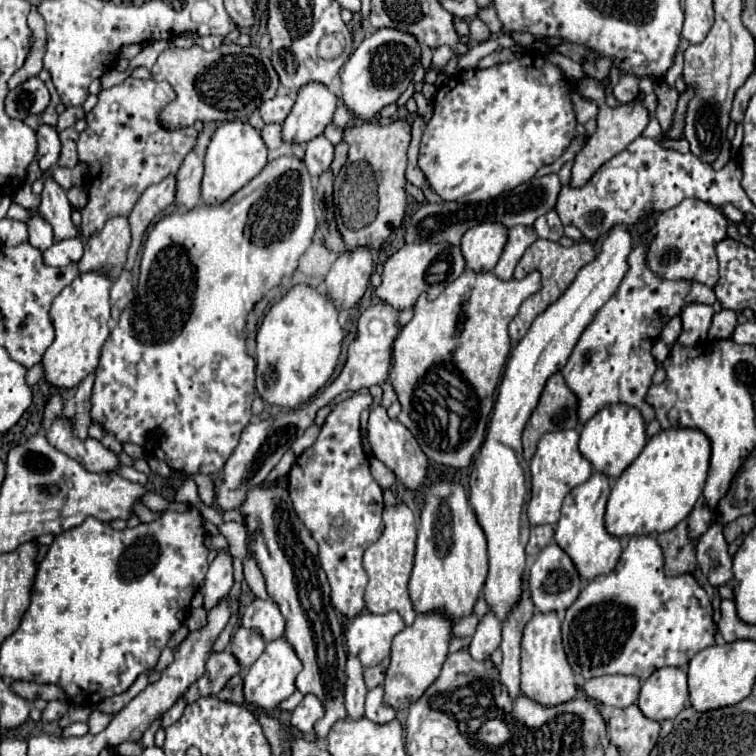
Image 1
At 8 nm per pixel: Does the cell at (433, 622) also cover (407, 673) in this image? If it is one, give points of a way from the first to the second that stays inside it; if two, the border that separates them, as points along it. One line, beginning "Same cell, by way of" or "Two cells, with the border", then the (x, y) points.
Same cell, by way of (411, 668)

